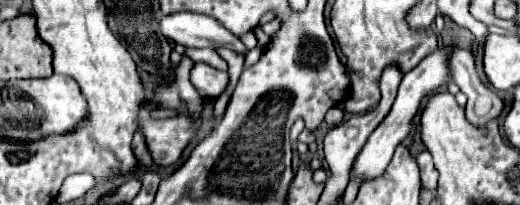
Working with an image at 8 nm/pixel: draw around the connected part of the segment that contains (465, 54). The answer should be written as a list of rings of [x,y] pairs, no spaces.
[[[450,49],[448,57],[450,57],[452,81],[468,97],[468,103],[466,103],[468,121],[476,127],[488,125],[492,119],[496,119],[502,113],[502,107],[504,107],[502,99],[478,79],[470,51]]]

